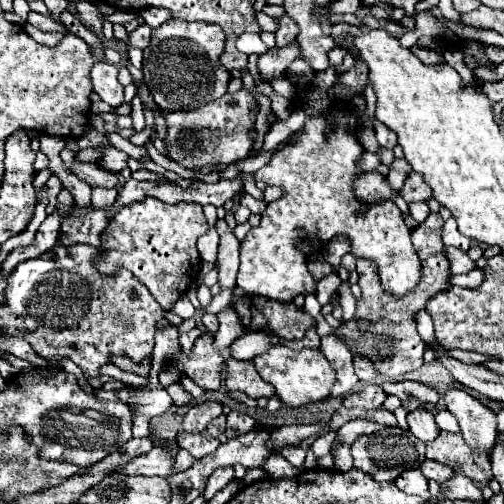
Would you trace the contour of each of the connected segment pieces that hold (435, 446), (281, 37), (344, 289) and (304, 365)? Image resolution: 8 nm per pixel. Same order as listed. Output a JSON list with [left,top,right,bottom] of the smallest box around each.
[[427,430,493,488],[275,12,299,46],[339,282,356,321],[253,344,335,408]]

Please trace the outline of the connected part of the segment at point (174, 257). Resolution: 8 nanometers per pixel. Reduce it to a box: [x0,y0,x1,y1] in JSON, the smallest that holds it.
[101,198,209,310]

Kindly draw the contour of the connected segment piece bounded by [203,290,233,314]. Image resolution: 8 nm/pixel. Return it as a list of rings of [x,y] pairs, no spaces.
[[[221,290],[217,296],[213,296],[211,304],[203,308],[203,312],[205,314],[219,314],[221,310],[229,308],[229,304],[231,304],[231,294],[233,294],[233,290]]]

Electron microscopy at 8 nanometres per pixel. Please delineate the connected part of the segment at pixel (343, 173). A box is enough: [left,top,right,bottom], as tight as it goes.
[236,104,421,302]

